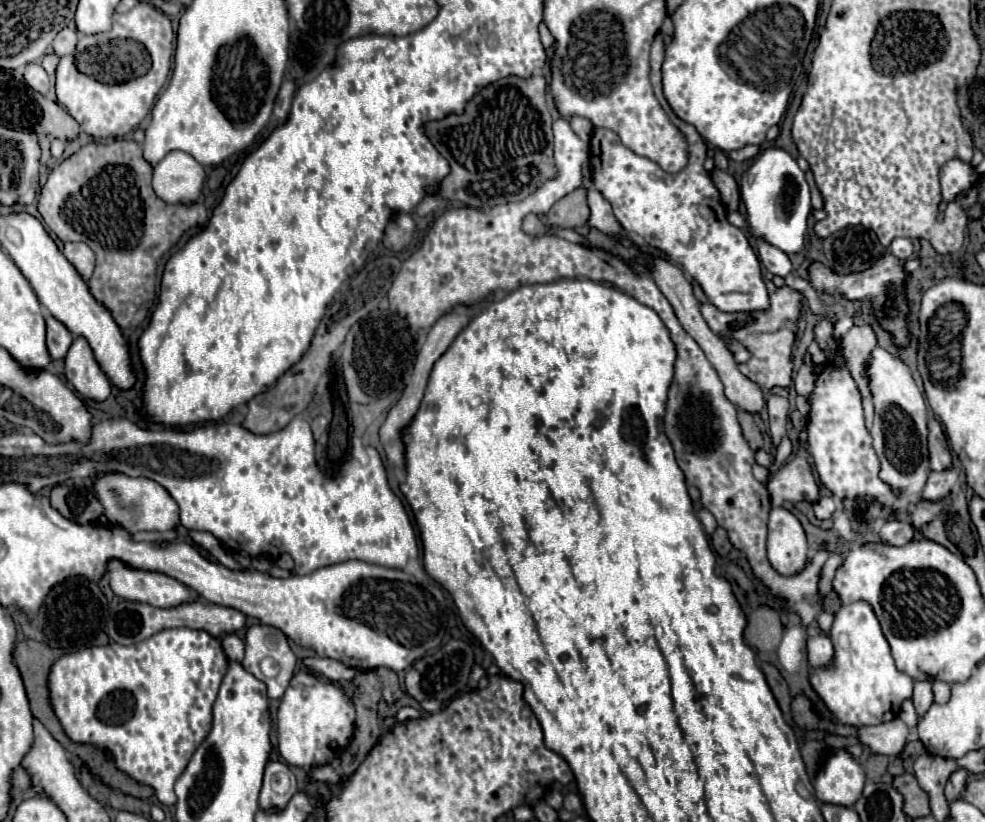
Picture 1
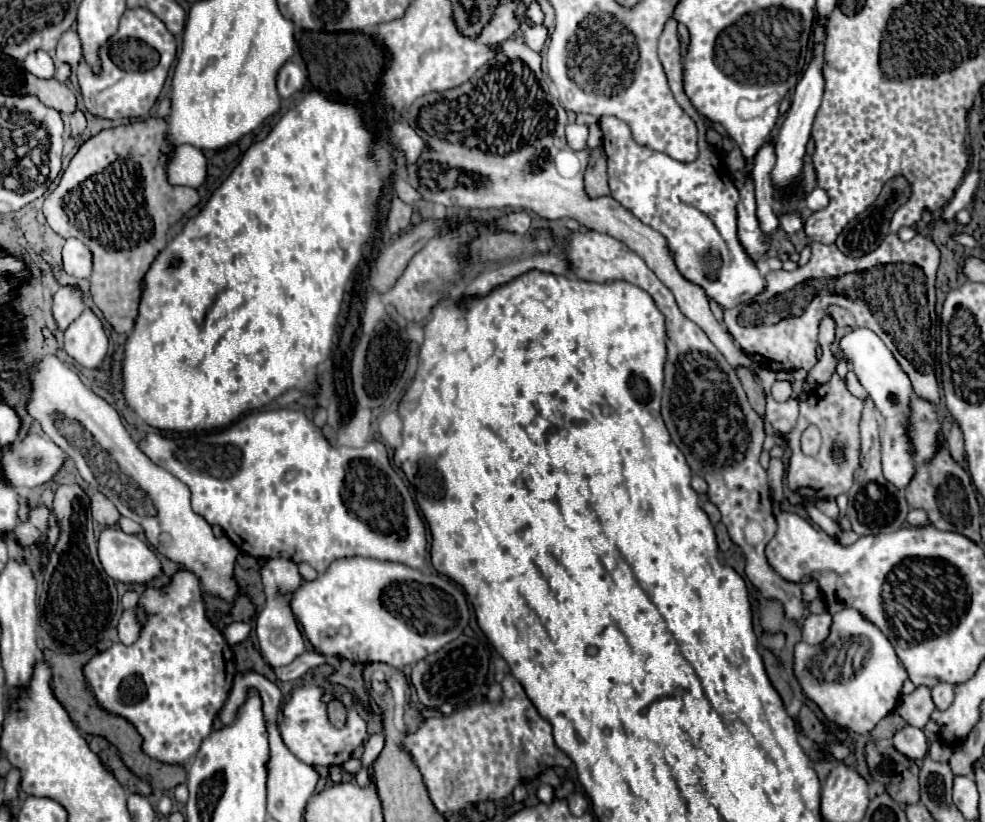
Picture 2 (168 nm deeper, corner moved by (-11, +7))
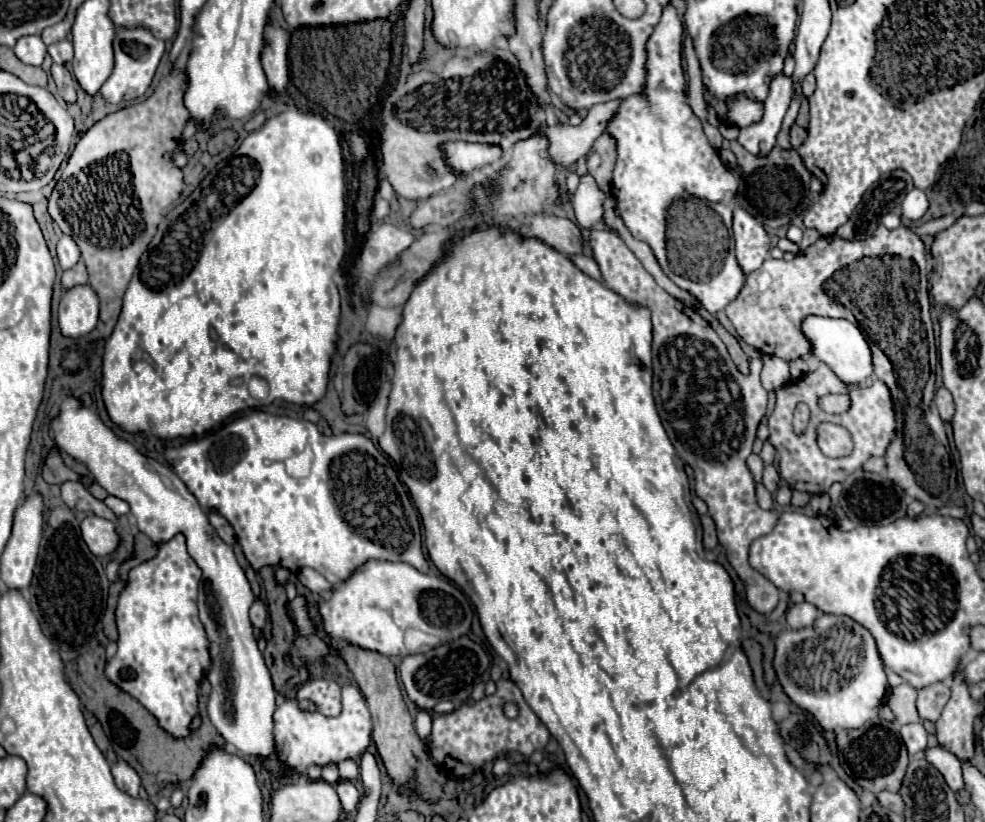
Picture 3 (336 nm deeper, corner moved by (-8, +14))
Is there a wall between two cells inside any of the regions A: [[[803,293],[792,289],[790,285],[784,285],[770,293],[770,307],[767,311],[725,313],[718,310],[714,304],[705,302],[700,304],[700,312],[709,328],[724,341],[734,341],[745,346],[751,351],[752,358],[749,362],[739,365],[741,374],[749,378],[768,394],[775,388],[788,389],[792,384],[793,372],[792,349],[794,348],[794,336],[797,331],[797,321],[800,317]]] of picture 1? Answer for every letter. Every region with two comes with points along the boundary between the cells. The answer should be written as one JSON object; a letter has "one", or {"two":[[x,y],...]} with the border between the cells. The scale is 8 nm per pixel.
{"A":"one"}

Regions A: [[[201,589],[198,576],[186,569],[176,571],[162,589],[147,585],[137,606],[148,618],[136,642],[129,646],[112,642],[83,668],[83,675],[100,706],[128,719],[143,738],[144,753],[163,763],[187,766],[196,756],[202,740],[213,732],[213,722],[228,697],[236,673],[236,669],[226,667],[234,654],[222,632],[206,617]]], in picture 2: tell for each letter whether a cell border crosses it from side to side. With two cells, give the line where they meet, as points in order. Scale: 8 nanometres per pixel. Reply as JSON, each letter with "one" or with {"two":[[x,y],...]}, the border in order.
{"A":"one"}

